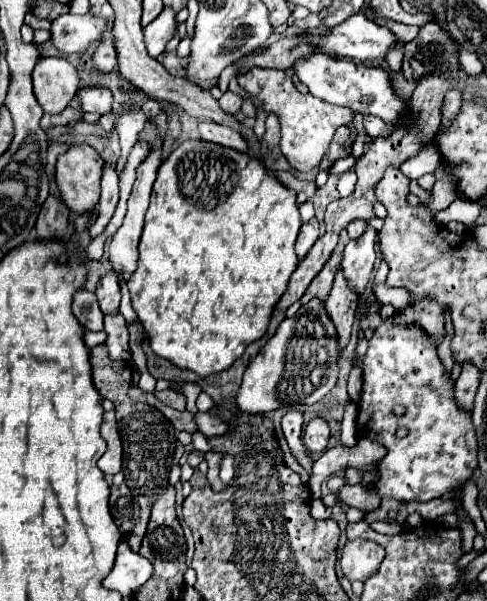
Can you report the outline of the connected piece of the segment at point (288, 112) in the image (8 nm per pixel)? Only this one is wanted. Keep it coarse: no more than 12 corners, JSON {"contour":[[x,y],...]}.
{"contour":[[281,70],[239,86],[281,118],[281,150],[299,172],[321,164],[353,110],[301,94]]}

